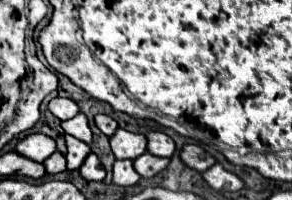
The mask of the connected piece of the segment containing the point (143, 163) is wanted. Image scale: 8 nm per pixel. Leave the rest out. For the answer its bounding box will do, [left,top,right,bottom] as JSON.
[133,153,169,177]

